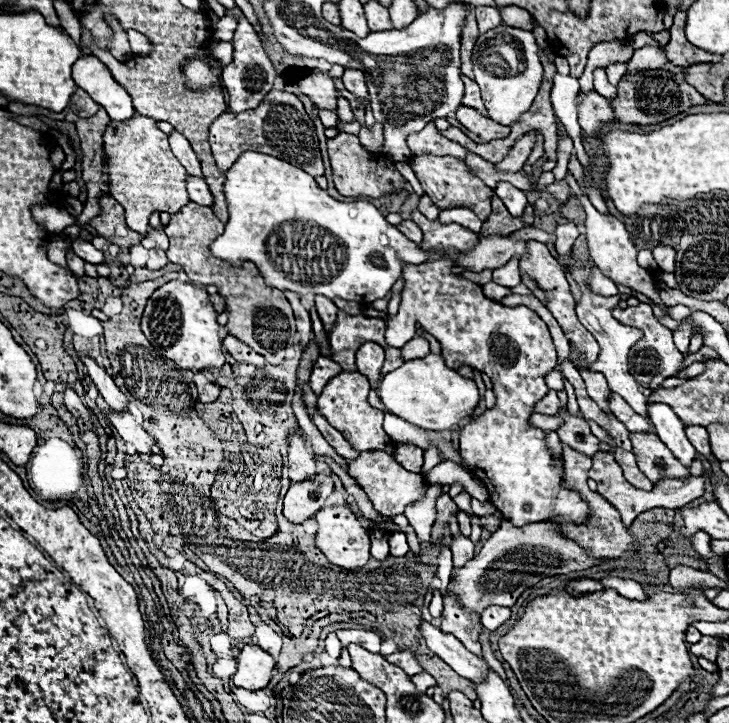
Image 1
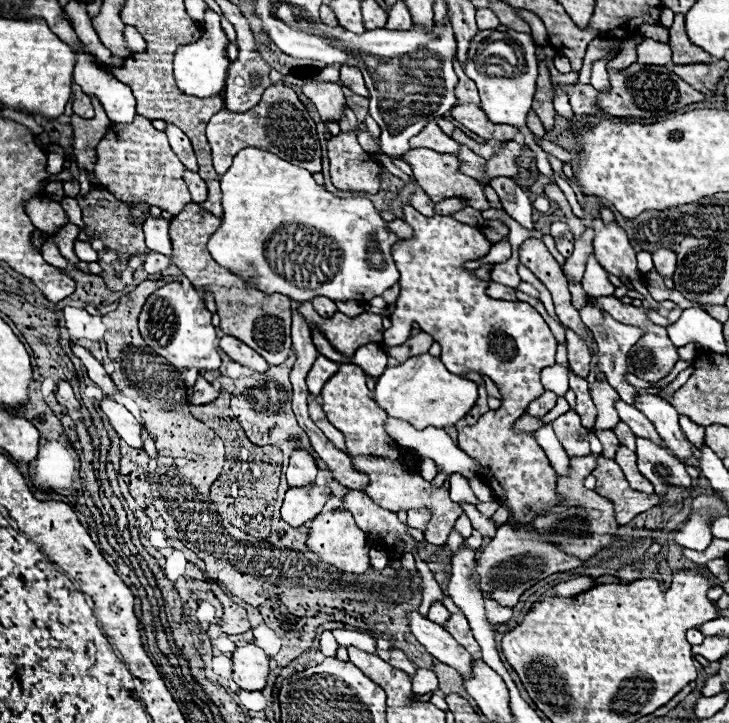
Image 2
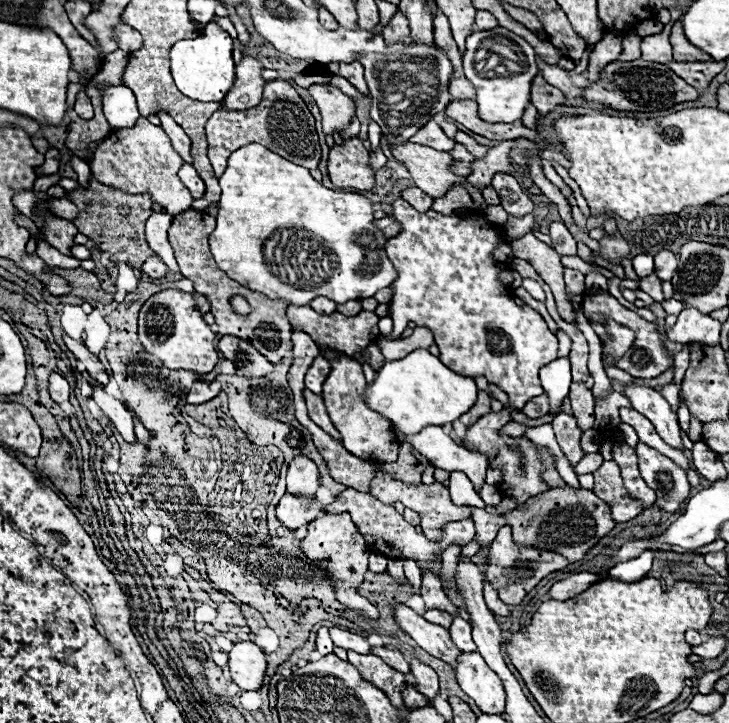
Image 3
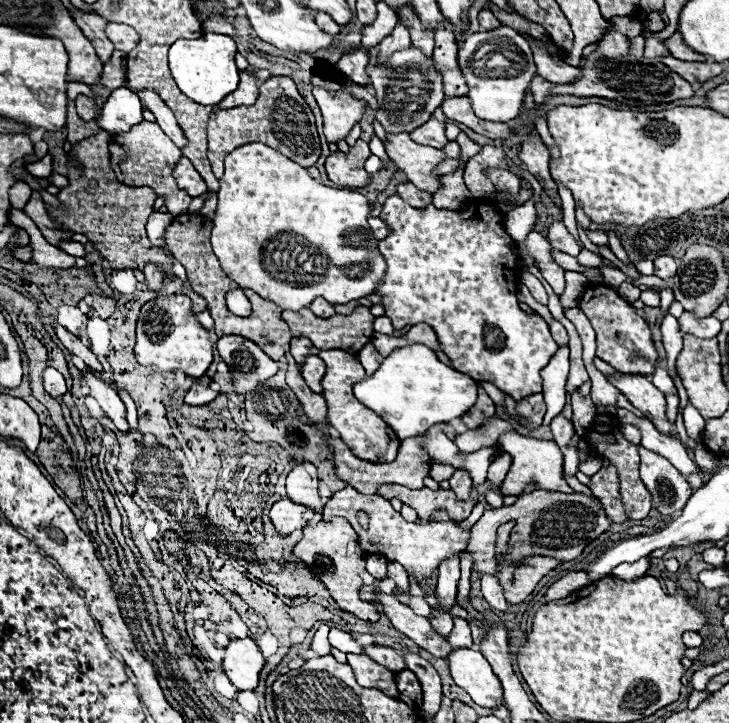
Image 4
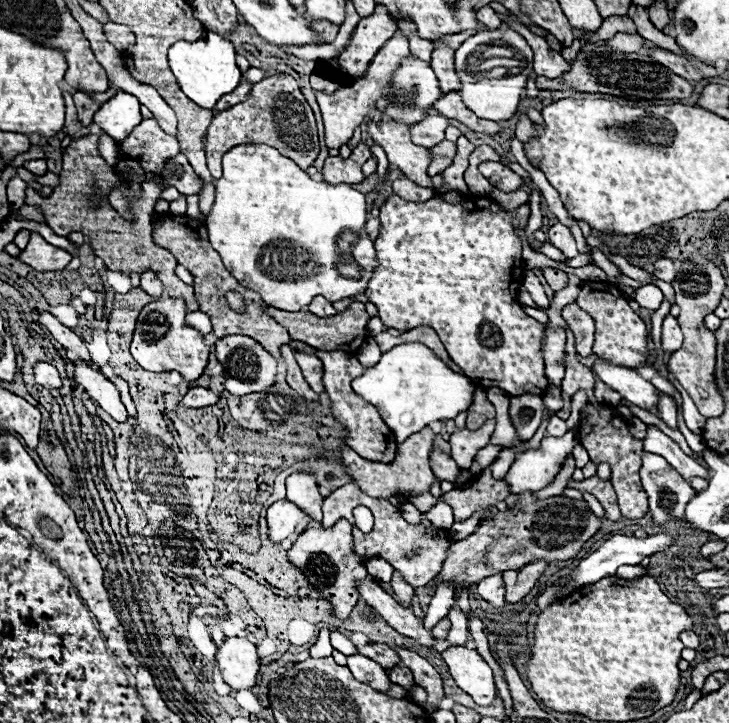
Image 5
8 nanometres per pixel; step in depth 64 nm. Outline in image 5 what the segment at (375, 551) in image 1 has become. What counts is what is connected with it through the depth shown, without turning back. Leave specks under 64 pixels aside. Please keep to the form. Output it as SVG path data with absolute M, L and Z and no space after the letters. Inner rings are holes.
M368 560L366 570L372 578L376 578L380 582L390 582L392 574L394 574L394 568L386 560Z

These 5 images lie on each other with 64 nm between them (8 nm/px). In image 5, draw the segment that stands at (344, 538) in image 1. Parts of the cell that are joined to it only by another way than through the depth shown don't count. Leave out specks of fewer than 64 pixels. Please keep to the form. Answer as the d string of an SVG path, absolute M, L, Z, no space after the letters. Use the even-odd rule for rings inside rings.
M348 520L336 522L334 528L306 528L294 546L288 550L288 560L292 566L300 568L308 582L322 592L322 598L330 602L332 614L346 620L354 610L360 594L356 592L356 580L366 578L366 568L362 560L352 552L352 524Z

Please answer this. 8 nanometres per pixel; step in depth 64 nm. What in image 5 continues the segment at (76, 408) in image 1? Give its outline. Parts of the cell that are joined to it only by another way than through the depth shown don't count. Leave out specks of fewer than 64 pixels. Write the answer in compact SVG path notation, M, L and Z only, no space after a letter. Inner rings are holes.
M36 362L34 364L34 378L36 378L38 384L42 384L48 390L52 390L52 388L60 390L60 386L62 386L58 370L52 364L46 364L46 362Z

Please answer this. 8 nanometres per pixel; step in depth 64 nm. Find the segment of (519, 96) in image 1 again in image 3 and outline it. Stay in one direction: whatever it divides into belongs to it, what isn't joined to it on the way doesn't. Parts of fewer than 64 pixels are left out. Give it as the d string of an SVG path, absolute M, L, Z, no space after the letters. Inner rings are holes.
M498 26L498 28L494 28L494 30L474 32L474 34L470 34L470 36L466 38L466 50L464 50L464 54L462 54L462 60L464 60L466 78L468 78L468 80L474 84L474 88L476 88L478 114L480 114L482 120L492 122L492 124L496 124L496 122L510 124L510 122L522 118L522 112L524 112L524 108L526 108L526 104L528 104L528 100L530 100L530 84L532 84L534 76L536 76L539 71L536 53L524 38L516 36L514 32L510 34L510 30L506 30L506 28L502 28L502 26ZM494 36L504 36L504 38L508 38L510 42L516 42L516 44L520 46L528 61L528 70L526 70L524 74L518 74L518 76L514 76L514 78L480 78L480 76L474 72L474 52L476 52L478 44L480 44L482 40L494 38Z

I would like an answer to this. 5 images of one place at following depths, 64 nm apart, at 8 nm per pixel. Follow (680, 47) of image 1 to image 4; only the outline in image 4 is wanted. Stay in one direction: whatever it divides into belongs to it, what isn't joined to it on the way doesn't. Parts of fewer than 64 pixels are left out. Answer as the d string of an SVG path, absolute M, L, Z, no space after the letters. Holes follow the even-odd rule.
M672 34L666 42L666 48L672 56L676 56L678 60L684 60L684 62L704 62L706 58L704 56L696 56L696 52L690 52L690 48L680 40L680 34Z

